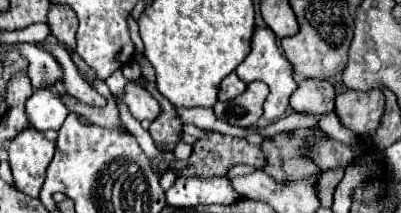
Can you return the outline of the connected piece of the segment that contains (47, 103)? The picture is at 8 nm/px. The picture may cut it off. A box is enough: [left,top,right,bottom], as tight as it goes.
[25,89,69,131]

